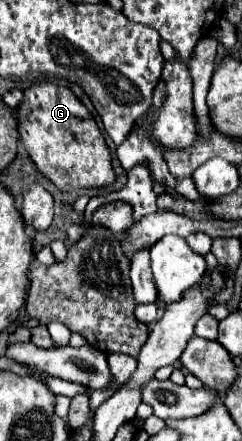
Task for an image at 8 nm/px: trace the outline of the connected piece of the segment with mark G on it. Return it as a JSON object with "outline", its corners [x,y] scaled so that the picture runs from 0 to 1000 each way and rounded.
{"outline":[[[157,188],[99,206],[99,229],[74,243],[91,324],[157,388],[198,401],[256,438],[314,429],[438,429],[471,420],[455,338],[380,265],[331,224],[264,193]]]}

